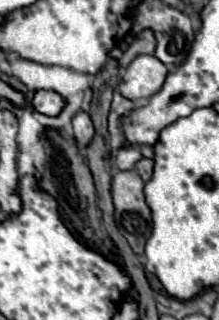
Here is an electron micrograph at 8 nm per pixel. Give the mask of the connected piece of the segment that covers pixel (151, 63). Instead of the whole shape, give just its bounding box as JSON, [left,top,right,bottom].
[118,55,168,101]

